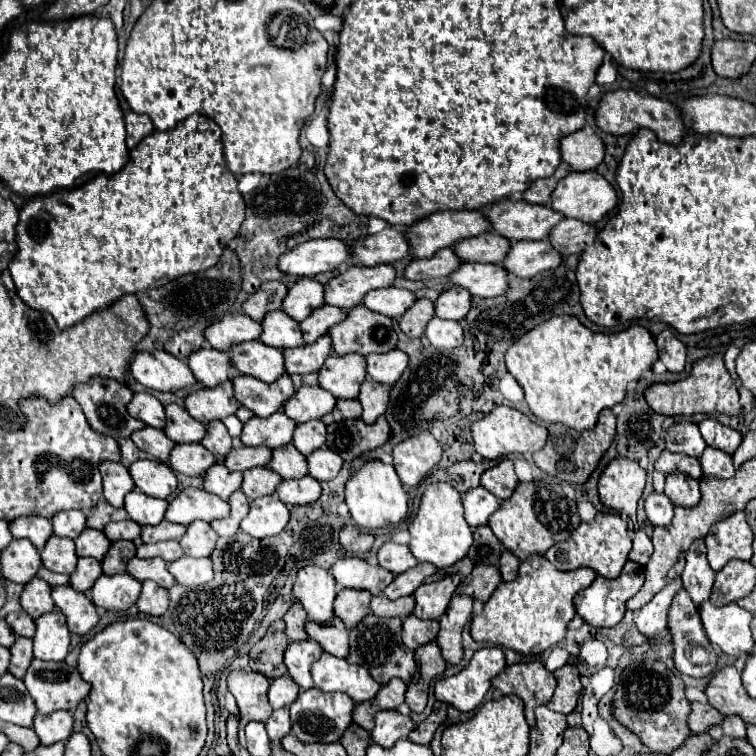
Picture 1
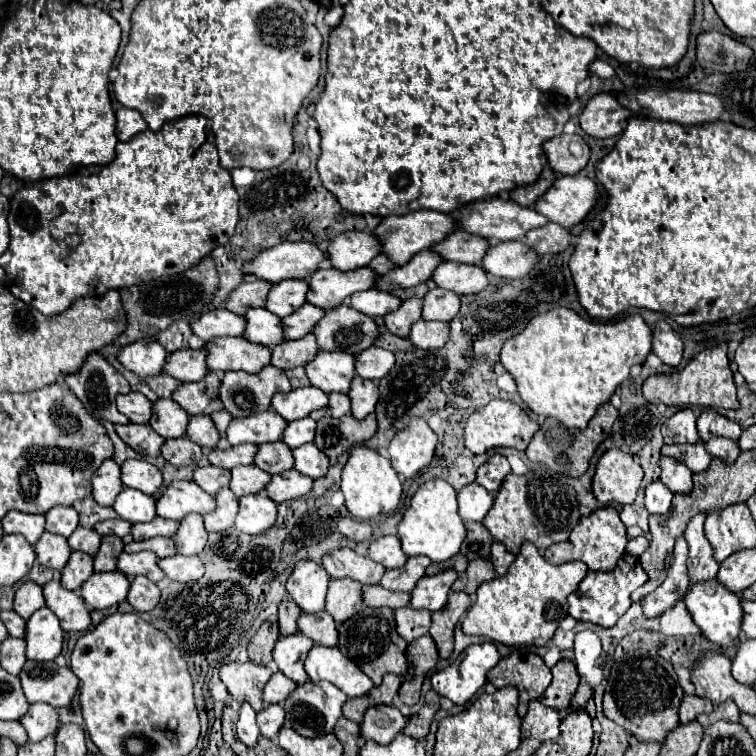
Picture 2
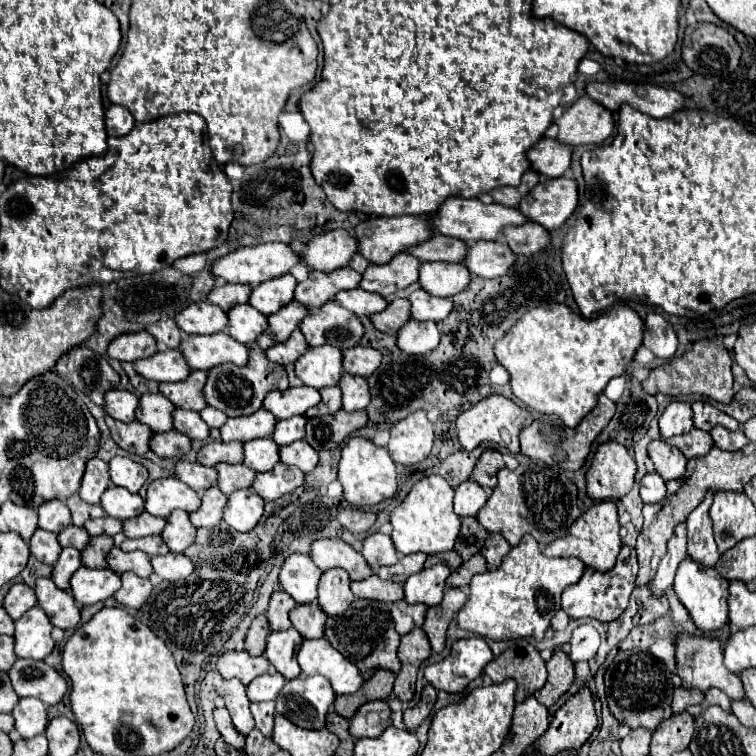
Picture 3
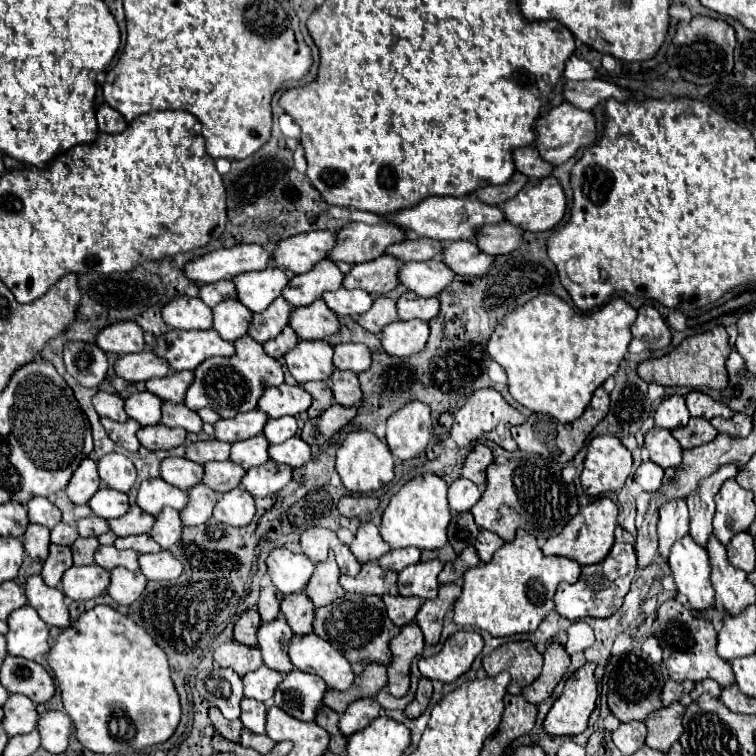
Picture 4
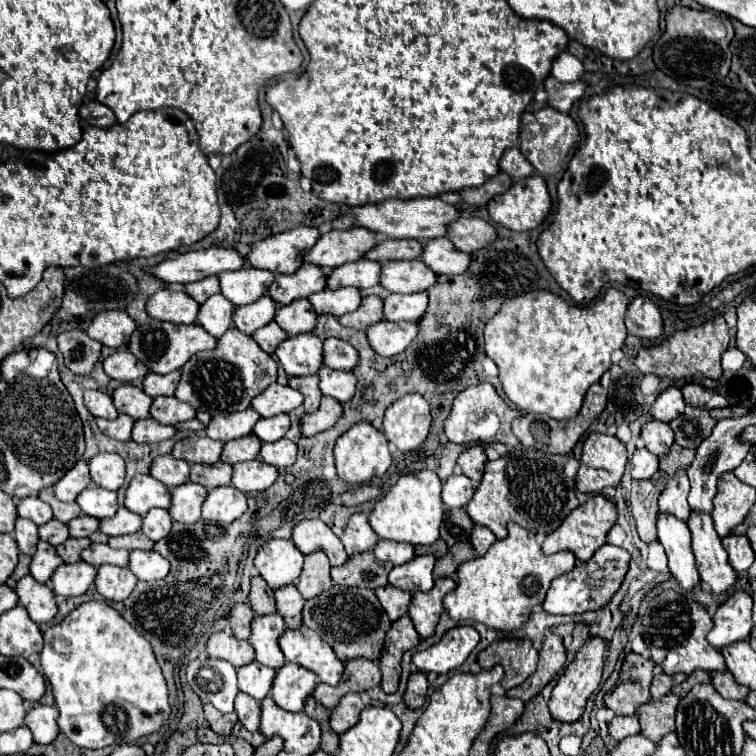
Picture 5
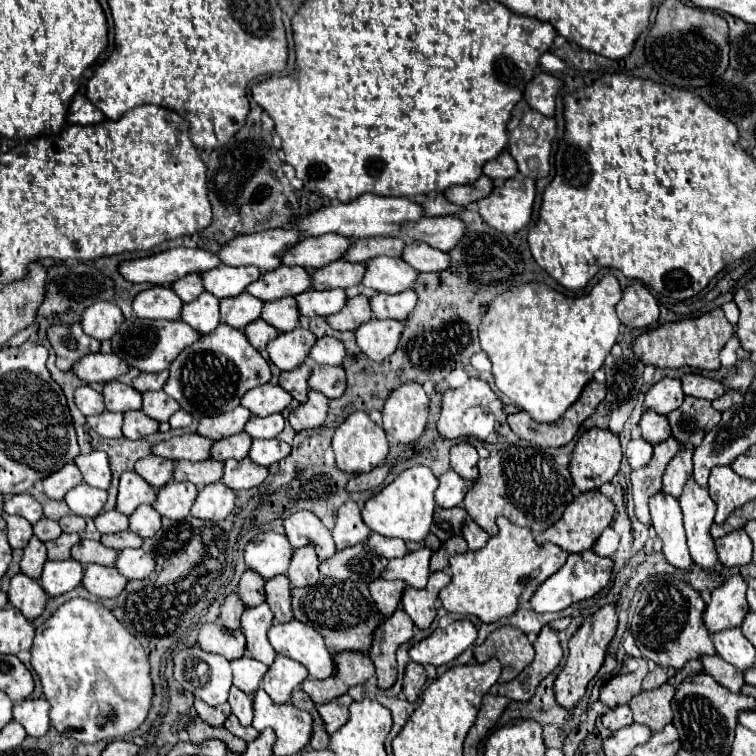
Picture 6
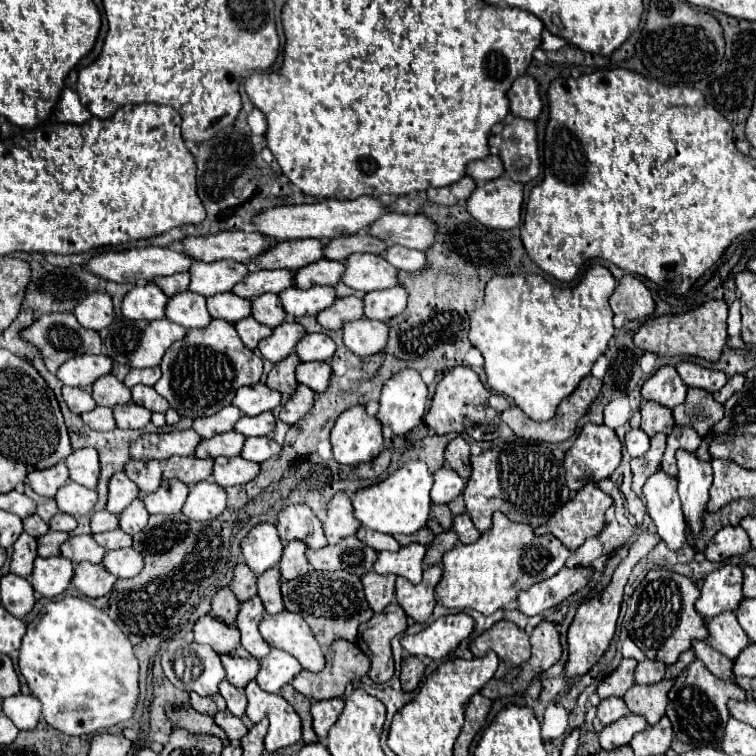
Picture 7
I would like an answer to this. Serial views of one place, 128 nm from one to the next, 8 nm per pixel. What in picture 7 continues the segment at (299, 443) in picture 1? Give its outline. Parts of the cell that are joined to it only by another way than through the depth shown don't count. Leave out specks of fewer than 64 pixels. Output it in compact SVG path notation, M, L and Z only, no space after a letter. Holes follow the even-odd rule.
M264 412L264 414L254 416L254 418L242 416L238 420L238 424L236 424L234 430L240 432L240 434L244 434L246 438L248 436L268 436L274 430L274 426L276 426L274 414L272 412Z

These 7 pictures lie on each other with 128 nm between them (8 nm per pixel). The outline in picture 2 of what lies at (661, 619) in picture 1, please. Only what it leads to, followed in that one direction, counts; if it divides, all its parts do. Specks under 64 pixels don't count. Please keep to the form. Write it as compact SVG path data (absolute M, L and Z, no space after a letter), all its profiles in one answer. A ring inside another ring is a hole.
M678 538L672 558L670 558L666 580L642 600L642 612L646 618L662 616L668 608L672 608L676 602L680 602L684 598L684 594L688 592L686 556L688 556L688 544L684 538Z

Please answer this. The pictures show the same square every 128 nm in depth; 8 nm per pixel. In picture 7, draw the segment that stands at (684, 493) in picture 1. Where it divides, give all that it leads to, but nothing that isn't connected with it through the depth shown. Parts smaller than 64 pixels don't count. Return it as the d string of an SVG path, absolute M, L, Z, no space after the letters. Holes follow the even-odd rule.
M644 402L642 404L642 430L648 434L648 436L654 436L656 432L672 432L674 428L674 418L672 418L672 410L668 408L662 408L662 404L656 404L656 402Z

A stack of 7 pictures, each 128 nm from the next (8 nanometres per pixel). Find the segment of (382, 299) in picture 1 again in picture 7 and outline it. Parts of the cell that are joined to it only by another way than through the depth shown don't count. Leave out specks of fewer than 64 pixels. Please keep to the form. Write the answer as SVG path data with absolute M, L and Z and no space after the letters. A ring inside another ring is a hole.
M312 286L308 290L300 288L288 288L278 294L282 300L282 306L288 316L300 318L300 316L316 316L324 308L330 308L336 300L336 290L332 286Z

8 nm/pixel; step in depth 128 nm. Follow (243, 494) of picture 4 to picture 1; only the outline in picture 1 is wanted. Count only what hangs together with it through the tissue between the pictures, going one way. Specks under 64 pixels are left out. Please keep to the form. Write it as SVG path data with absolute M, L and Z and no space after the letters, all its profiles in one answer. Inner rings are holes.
M272 494L250 502L250 514L242 520L240 528L254 538L266 538L282 532L282 528L286 528L288 522L288 506L284 506L282 500L276 494Z

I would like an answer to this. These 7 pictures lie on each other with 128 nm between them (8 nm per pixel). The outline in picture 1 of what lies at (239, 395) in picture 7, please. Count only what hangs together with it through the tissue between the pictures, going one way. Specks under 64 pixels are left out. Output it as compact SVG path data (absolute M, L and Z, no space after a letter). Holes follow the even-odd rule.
M302 386L284 406L284 414L296 424L322 418L336 408L336 398L320 386Z

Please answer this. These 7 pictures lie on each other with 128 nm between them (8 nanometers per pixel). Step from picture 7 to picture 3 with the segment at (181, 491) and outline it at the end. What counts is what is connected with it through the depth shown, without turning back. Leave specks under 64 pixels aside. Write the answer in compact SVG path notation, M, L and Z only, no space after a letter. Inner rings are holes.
M216 486L208 488L202 496L200 510L190 514L192 524L196 524L196 528L212 528L212 526L220 524L222 516L224 516L226 500L228 500L228 496L224 496L224 492L220 492L220 488L216 488Z

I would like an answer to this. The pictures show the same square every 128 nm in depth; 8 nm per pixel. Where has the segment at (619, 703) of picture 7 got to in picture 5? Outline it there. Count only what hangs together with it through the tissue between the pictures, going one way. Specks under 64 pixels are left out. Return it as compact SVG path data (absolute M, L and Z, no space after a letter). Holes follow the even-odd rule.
M616 716L610 724L608 724L610 736L620 742L628 736L636 736L640 734L640 722L636 720L636 716Z

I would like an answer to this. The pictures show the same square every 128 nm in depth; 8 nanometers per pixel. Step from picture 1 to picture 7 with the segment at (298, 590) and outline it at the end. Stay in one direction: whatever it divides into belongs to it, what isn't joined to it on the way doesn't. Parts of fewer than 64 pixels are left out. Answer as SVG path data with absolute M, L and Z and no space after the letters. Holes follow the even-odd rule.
M258 524L254 526L248 536L242 540L242 554L250 570L260 576L268 568L274 568L280 564L280 552L284 550L284 544L278 536L278 530L274 524Z

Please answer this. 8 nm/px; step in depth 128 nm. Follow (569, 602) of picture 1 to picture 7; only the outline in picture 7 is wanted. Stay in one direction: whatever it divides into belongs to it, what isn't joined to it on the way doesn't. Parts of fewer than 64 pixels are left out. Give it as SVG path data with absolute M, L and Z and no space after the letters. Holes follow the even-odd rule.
M496 512L492 516L492 530L482 534L478 542L468 546L458 542L458 546L444 554L444 576L436 586L436 598L446 608L470 608L490 616L510 600L516 600L520 590L528 590L532 584L560 572L568 556L570 552L552 534L536 536L528 524L516 524Z

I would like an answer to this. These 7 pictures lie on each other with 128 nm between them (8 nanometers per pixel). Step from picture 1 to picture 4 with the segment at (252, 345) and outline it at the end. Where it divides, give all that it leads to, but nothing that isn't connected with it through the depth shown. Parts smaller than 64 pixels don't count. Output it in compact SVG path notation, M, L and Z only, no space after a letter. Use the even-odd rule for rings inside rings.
M174 330L156 338L158 346L154 352L168 360L174 372L178 370L196 370L202 360L212 356L234 356L236 348L232 342L220 338L216 330Z

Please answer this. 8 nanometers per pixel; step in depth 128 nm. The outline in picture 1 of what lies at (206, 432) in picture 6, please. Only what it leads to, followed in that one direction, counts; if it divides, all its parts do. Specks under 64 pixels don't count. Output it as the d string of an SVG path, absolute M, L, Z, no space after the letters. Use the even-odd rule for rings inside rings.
M276 412L268 418L252 418L244 424L242 442L246 446L268 446L280 448L292 442L292 432L296 430L296 422L284 416L284 412Z

